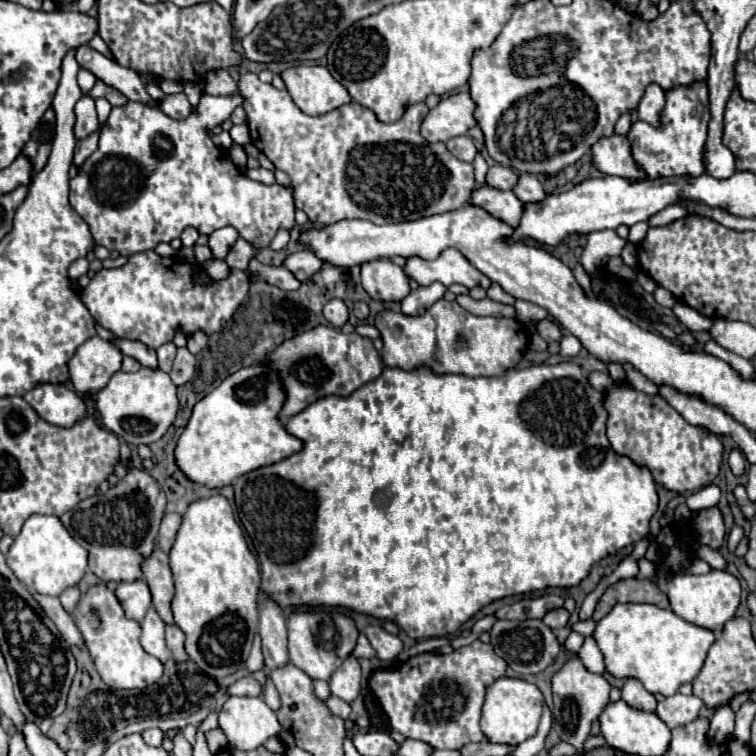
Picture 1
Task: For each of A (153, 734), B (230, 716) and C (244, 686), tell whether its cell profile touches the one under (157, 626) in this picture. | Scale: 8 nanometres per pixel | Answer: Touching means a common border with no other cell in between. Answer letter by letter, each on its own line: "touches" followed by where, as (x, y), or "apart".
A: apart
B: apart
C: apart

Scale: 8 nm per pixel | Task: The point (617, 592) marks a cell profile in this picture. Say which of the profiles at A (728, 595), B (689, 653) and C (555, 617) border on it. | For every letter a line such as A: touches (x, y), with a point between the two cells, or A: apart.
A: touches (667, 597)
B: touches (632, 602)
C: apart

